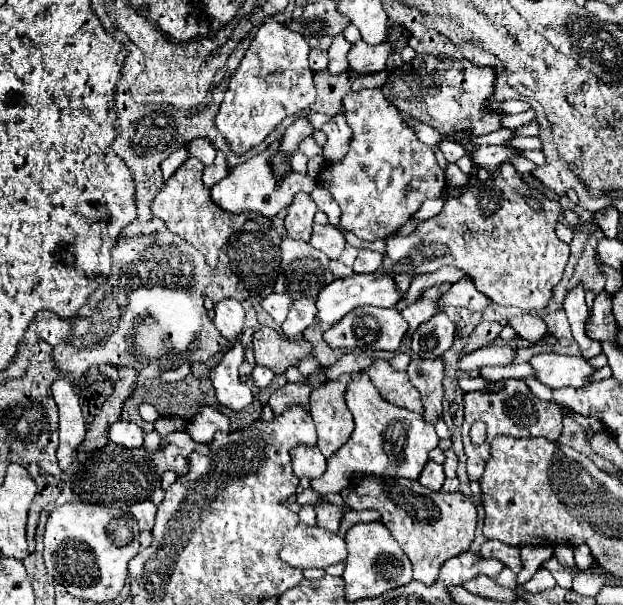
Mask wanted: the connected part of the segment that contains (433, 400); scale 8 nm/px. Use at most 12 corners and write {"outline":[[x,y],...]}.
{"outline":[[413,359],[407,375],[421,393],[421,417],[435,425],[441,407],[441,359]]}

